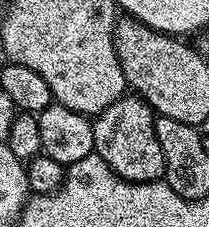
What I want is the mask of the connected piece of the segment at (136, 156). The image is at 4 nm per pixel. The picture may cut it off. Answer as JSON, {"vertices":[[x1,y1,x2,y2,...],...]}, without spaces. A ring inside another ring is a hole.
{"vertices":[[124,96,119,98,109,108,94,115,93,144,95,153,113,168,115,174,120,174,130,182,157,182,165,172,165,156,161,152,161,144,155,135,156,113,144,98]]}

